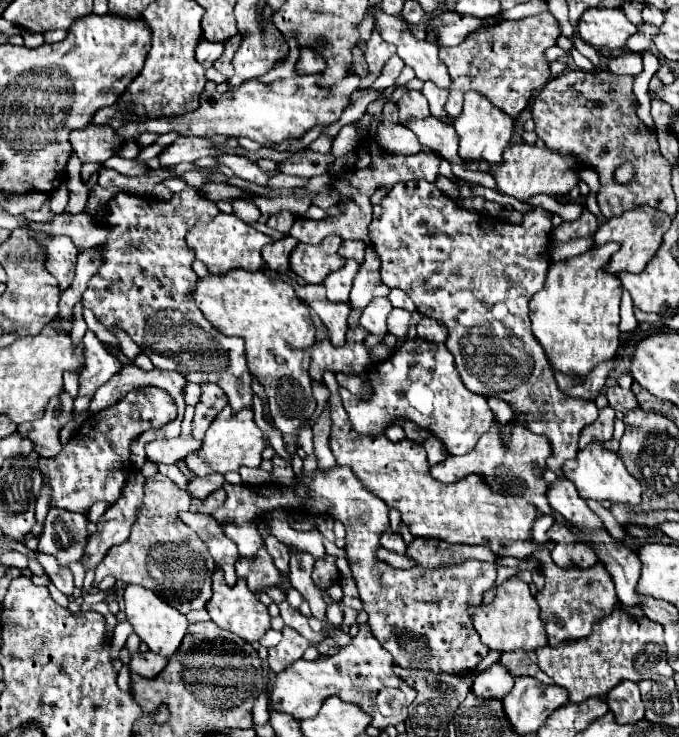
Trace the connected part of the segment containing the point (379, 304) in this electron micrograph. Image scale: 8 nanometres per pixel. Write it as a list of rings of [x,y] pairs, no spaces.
[[[373,298],[361,314],[361,326],[375,336],[385,336],[389,312],[391,312],[391,302],[387,298]]]

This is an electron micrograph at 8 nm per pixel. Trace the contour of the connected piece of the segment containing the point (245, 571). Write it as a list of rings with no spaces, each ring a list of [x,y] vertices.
[[[265,544],[253,558],[239,556],[239,560],[235,562],[235,570],[239,576],[247,578],[247,586],[251,592],[259,592],[265,588],[281,588],[283,592],[289,592],[293,588],[289,576],[279,572],[279,568],[275,566]]]

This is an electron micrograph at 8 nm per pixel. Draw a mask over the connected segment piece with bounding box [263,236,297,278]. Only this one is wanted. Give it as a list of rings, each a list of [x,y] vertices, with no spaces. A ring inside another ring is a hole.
[[[293,236],[267,244],[263,248],[263,260],[265,260],[267,268],[271,268],[275,272],[287,272],[291,278],[295,278],[295,274],[289,268],[289,256],[291,256],[291,250],[295,244],[297,244],[297,240]]]

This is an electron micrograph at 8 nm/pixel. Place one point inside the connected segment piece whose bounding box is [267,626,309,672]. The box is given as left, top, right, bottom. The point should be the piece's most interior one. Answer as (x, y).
(293, 645)

